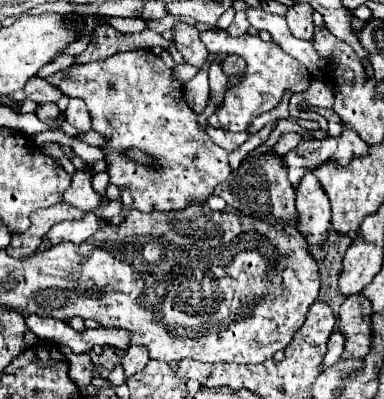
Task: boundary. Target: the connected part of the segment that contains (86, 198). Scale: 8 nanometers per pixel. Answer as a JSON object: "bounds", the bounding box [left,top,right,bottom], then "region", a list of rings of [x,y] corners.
{"bounds":[63,169,99,211],"region":[[[92,169],[77,170],[72,176],[71,187],[65,191],[63,201],[81,211],[93,211],[99,205],[99,195],[91,187]]]}

